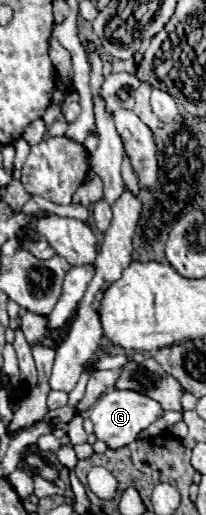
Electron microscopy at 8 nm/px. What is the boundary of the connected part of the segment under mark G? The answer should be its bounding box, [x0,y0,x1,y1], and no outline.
[90,390,162,448]

